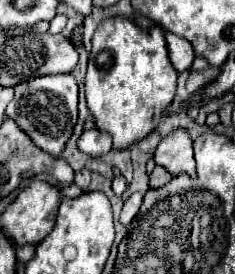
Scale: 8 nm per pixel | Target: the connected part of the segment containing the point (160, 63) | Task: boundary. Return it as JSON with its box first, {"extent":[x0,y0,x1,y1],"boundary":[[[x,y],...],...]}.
{"extent":[86,16,178,148],"boundary":[[[126,16],[104,18],[98,24],[92,38],[92,52],[88,60],[88,72],[86,72],[86,100],[94,116],[96,128],[112,134],[114,148],[128,148],[130,144],[142,140],[154,130],[160,116],[174,100],[176,78],[178,72],[174,70],[168,58],[168,44],[164,38],[164,30],[160,26],[140,28],[132,18]]]}

